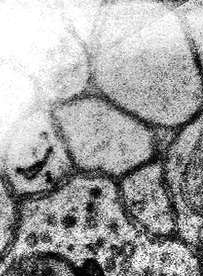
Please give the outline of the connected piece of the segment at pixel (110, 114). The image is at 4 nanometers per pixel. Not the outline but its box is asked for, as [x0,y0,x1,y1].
[58,94,157,178]

